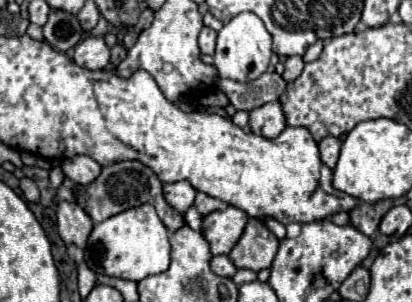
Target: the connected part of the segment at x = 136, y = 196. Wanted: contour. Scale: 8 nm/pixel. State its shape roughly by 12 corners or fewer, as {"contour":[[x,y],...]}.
{"contour":[[141,161],[101,167],[75,185],[95,223],[151,203],[169,231],[185,223],[163,197],[157,173]]}

